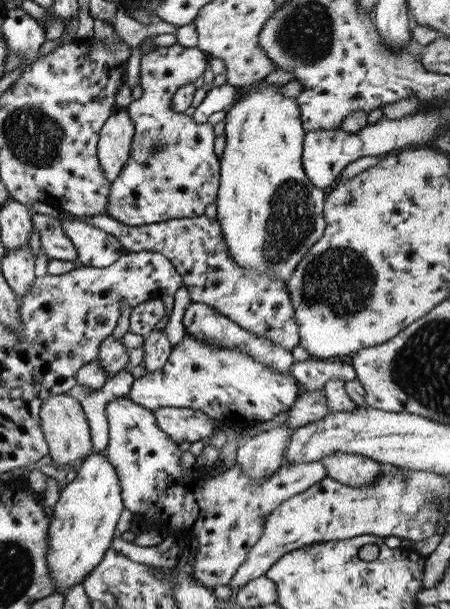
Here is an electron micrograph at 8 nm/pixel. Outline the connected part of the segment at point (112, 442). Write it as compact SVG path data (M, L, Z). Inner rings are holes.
M125 396L107 402L104 413L108 424L105 455L118 474L124 508L132 514L140 532L158 530L163 535L174 534L183 545L189 542L189 539L195 540L197 551L194 554L191 575L195 581L201 582L202 586L227 585L247 556L248 550L259 540L264 522L271 511L287 498L303 492L326 475L325 467L320 461L285 463L260 481L248 477L237 463L210 477L205 468L201 469L198 466L190 472L185 472L179 461L180 452L177 444L170 441L168 436L157 428L152 410L135 404ZM169 528L174 528L174 532L168 533Z

